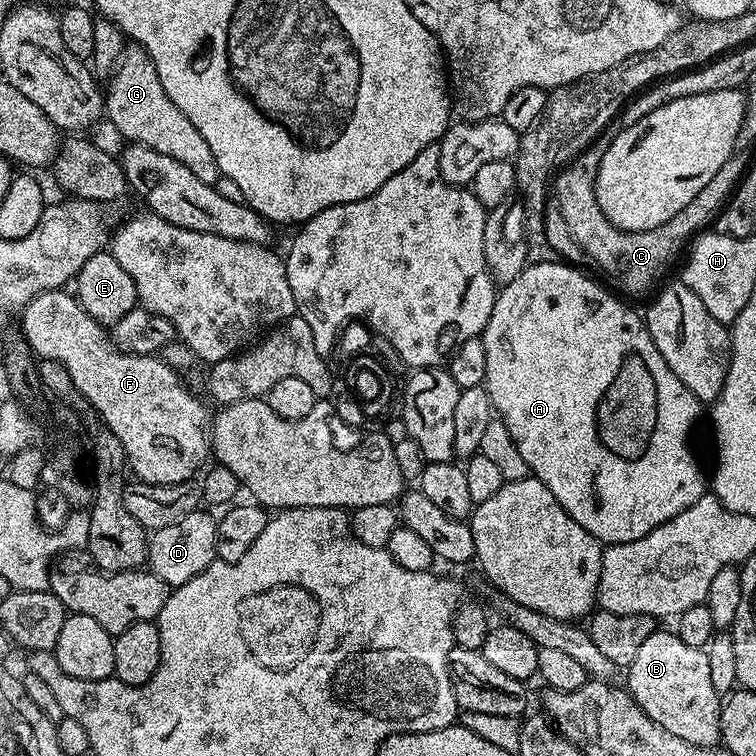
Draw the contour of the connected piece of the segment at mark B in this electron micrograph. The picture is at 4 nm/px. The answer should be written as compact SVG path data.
M657 630L638 646L634 662L626 669L628 684L626 691L631 694L662 730L670 730L677 738L694 742L694 746L717 746L720 739L721 693L714 690L710 682L710 666L706 663L706 651L686 646L675 631Z

